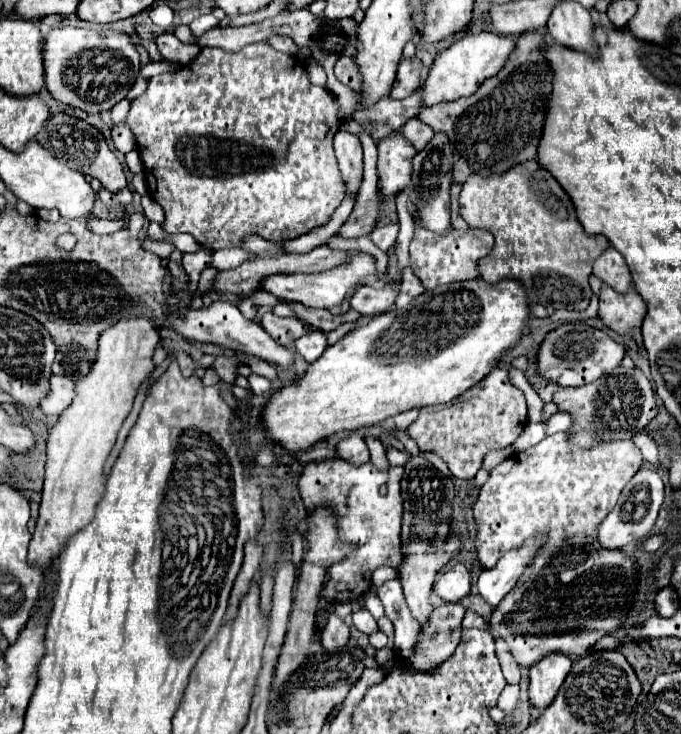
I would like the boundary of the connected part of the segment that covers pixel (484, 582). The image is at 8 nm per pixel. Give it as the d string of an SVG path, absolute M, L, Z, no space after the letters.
M538 539L528 541L522 549L506 553L500 559L500 565L496 565L494 569L484 569L476 581L476 591L480 601L486 603L490 609L494 609L506 597L506 593L516 585L518 575L522 575L536 547Z

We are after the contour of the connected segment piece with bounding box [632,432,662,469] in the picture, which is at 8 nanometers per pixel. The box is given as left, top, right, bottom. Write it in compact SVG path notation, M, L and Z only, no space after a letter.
M640 432L632 437L632 441L640 449L644 460L652 464L656 469L662 468L658 459L658 448L654 441L646 434Z

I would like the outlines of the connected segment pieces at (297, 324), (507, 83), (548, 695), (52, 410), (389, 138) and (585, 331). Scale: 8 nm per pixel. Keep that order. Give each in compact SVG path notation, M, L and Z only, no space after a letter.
M266 313L260 321L260 325L266 329L266 333L278 341L280 345L290 345L294 343L298 337L306 335L308 331L312 331L312 327L308 327L308 323L296 319L296 317L276 317L272 313Z
M542 31L520 35L514 55L510 55L496 77L486 79L470 97L420 107L418 119L434 131L444 131L476 173L502 173L510 169L510 165L536 159L546 121L550 83L554 77L554 71L542 53L546 41L548 39Z
M550 653L530 667L530 703L538 709L550 705L554 693L558 693L566 673L570 673L572 661L564 653Z
M52 375L50 379L50 397L42 401L42 413L44 415L60 415L68 405L74 401L74 383L68 377Z
M394 131L378 141L378 177L382 197L396 195L410 183L414 155L414 145L410 145L400 131Z
M566 323L558 329L550 331L542 341L538 351L538 371L548 379L556 381L562 387L578 387L600 379L602 375L610 375L626 355L626 347L604 331L584 325L584 323Z

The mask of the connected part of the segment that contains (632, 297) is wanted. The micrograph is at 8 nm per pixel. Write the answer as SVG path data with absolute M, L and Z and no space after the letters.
M602 283L600 287L600 309L598 315L606 327L616 333L632 335L642 347L642 321L646 317L648 303L640 297L640 293L630 287L626 293L616 293L610 285Z

